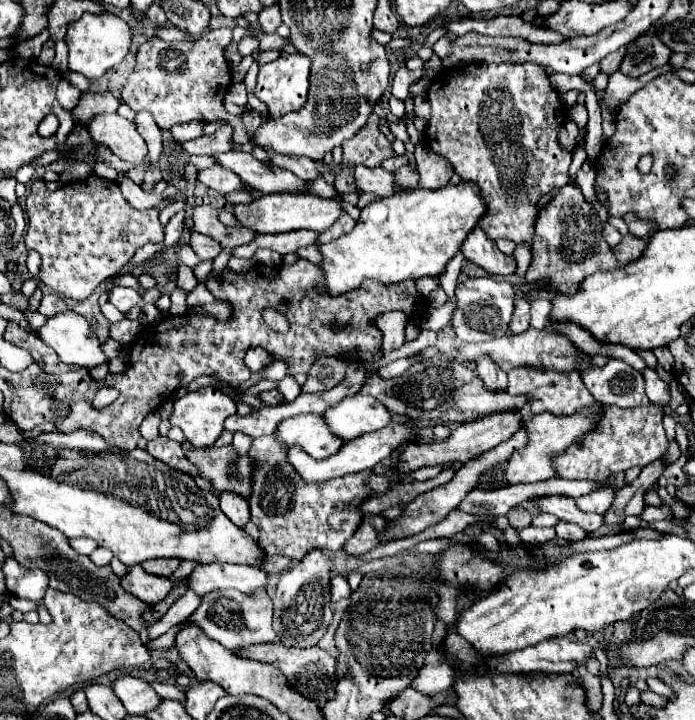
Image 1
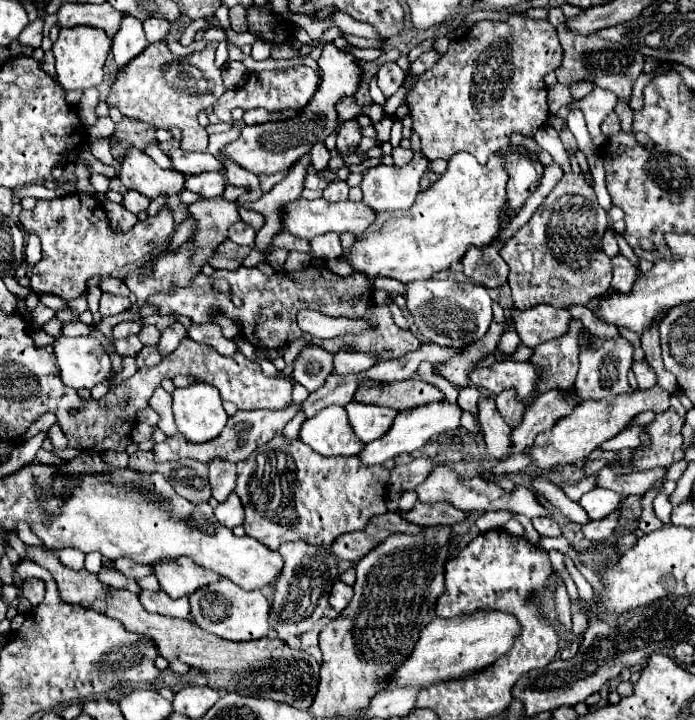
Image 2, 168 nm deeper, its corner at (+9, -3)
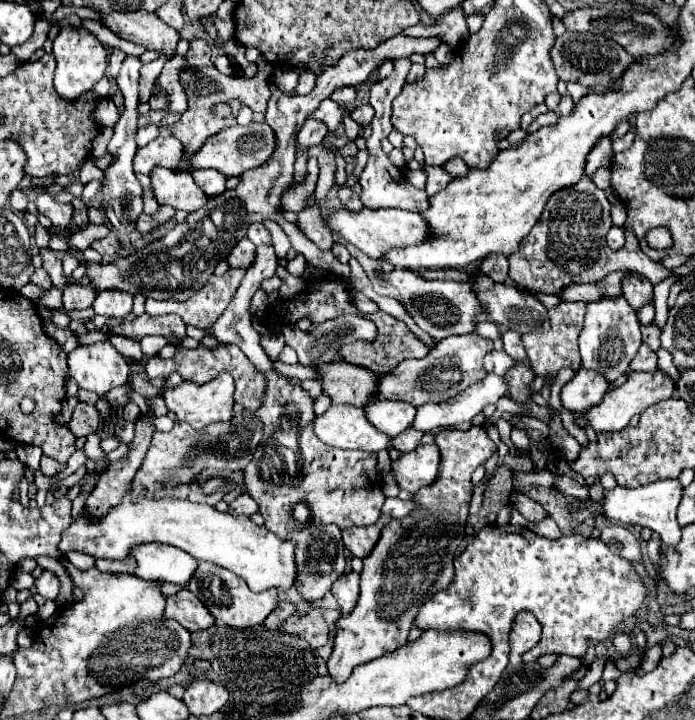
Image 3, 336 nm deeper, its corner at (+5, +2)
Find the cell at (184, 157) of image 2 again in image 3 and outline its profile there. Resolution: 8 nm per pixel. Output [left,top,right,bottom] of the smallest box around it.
[133,137,183,175]

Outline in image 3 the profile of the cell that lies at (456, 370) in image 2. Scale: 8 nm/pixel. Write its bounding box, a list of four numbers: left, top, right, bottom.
[375,333,493,407]

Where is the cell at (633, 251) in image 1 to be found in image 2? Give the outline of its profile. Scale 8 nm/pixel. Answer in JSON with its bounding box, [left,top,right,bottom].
[613,254,637,292]

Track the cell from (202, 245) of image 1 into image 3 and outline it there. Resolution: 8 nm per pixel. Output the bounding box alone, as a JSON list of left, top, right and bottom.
[227,237,255,269]

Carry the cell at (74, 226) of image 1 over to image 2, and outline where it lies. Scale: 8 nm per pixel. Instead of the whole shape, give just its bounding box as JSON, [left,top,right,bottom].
[19,194,175,300]

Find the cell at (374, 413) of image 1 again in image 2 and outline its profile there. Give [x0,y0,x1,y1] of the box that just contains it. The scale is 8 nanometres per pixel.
[345,402,397,444]

